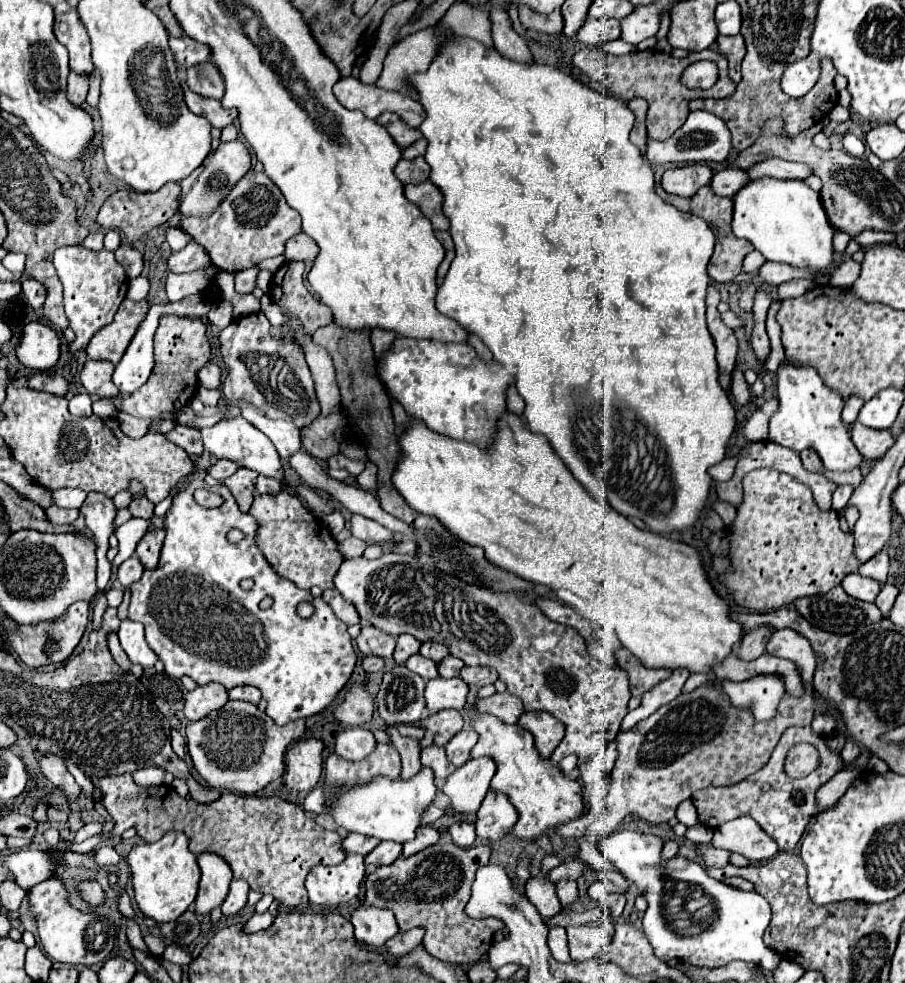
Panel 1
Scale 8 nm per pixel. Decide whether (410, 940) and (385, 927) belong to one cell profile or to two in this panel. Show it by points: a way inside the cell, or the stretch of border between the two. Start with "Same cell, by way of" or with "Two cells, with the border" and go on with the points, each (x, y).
Two cells, with the border (383, 947), (383, 945), (390, 938), (393, 938), (396, 934), (399, 933)

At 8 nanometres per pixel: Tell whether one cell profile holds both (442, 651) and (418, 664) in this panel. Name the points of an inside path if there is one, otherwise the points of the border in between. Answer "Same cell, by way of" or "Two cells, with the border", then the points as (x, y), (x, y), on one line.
Two cells, with the border (419, 653), (422, 656), (425, 656), (426, 658), (433, 660), (438, 665)

